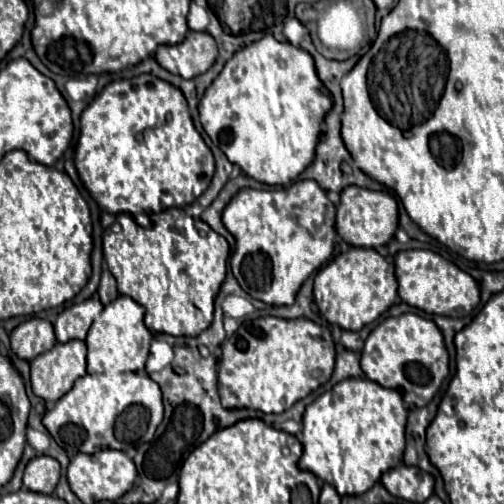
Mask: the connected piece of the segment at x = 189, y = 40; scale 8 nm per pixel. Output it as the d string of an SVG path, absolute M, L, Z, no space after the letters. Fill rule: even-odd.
M189 31L185 41L177 45L159 45L155 59L167 71L191 79L205 73L217 59L217 43L209 33Z

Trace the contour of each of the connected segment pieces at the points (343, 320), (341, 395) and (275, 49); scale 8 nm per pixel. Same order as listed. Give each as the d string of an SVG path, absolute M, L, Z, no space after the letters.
M351 247L345 255L339 255L315 275L315 303L321 315L329 323L337 323L341 329L359 331L363 325L375 321L397 299L395 267L385 261L375 249Z
M343 379L331 391L317 397L303 415L303 455L299 459L299 467L315 473L323 481L335 485L339 495L359 495L373 487L379 477L401 463L405 449L405 423L407 409L403 405L403 397L399 391L391 391L387 387L379 387L379 383L371 379Z
M265 35L259 41L241 47L225 63L223 71L207 87L203 99L199 101L199 121L211 141L247 175L267 185L287 185L313 163L321 121L331 105L331 95L317 77L313 57L289 41L281 43L273 35Z

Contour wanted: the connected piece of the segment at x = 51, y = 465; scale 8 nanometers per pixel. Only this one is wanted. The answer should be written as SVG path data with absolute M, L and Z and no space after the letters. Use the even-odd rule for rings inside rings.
M41 455L41 457L33 457L23 473L23 485L31 491L37 493L53 493L55 485L59 481L59 461L49 457L49 455Z

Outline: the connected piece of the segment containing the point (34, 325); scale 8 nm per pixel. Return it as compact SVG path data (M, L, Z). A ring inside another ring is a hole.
M27 319L11 333L11 349L17 357L31 361L43 351L49 351L57 343L53 325L47 319Z

